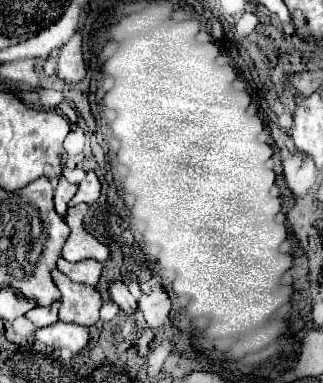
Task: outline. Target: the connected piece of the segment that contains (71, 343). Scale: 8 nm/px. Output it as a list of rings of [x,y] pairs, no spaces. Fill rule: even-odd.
[[[56,322],[46,328],[38,328],[34,334],[40,342],[56,348],[70,348],[74,354],[78,354],[88,344],[88,328],[80,324],[66,324]]]

